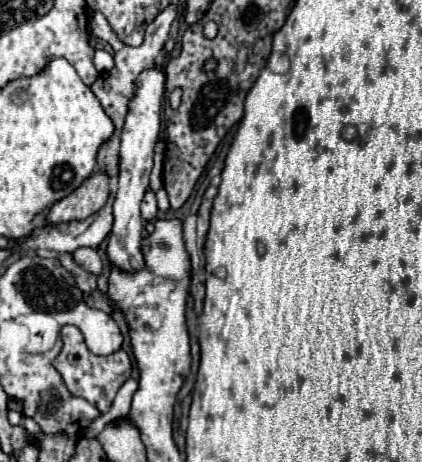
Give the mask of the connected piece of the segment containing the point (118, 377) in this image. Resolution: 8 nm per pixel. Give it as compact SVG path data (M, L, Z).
M64 326L62 328L62 340L64 340L64 346L62 346L62 352L58 354L58 358L54 360L54 366L60 370L68 390L74 396L88 400L102 414L106 414L112 406L112 400L114 400L118 388L130 378L130 372L132 372L130 356L124 350L118 350L114 354L108 354L108 356L92 354L84 342L82 332L76 326Z

